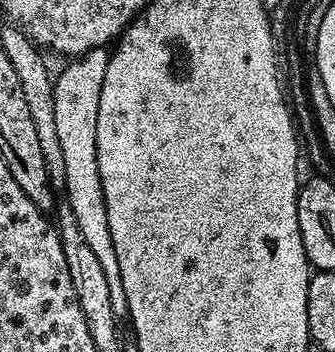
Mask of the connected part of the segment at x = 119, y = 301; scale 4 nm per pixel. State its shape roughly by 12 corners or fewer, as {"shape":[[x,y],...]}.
{"shape":[[95,47],[54,76],[63,191],[109,283],[125,289],[101,177],[97,109],[111,51]]}

